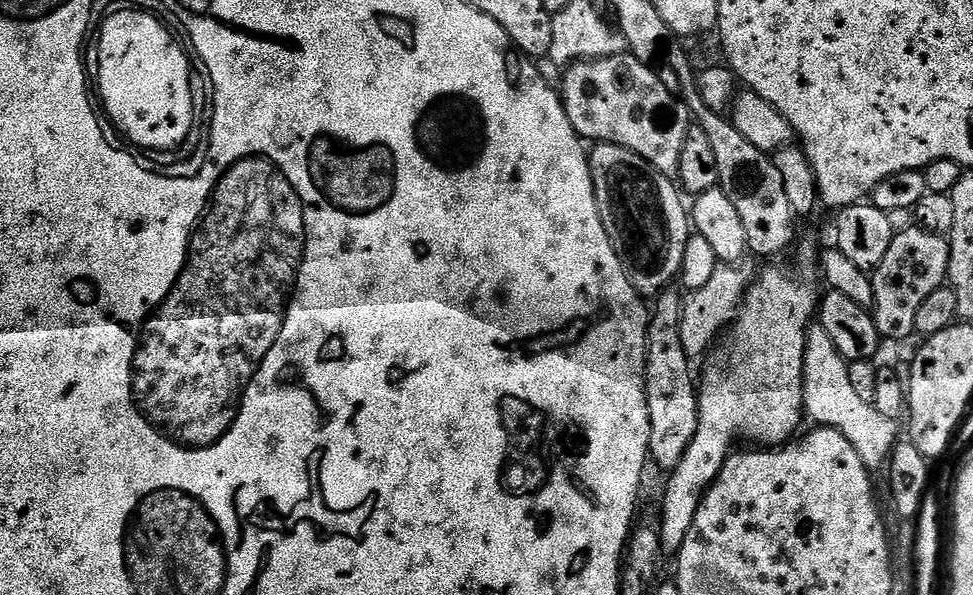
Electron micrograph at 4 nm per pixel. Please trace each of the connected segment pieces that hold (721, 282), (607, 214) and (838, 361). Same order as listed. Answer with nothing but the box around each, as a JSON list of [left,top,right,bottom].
[[680,258,758,358],[588,143,690,297],[804,326,897,470]]

